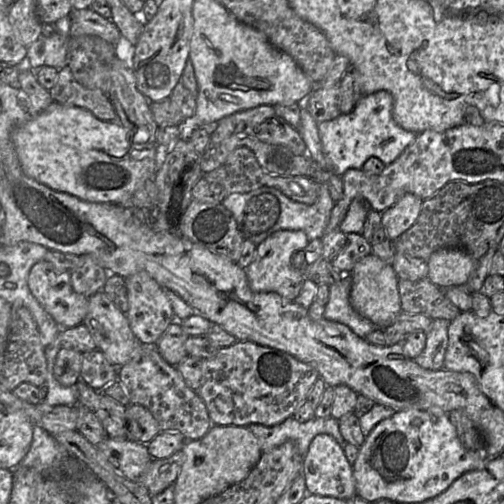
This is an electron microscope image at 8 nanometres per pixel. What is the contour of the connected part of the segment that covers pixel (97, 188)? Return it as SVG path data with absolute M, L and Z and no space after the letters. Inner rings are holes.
M54 101L50 106L48 106L44 111L38 113L34 117L27 120L25 123L20 125L12 134L13 143L22 167L23 172L36 180L37 182L48 186L49 188L58 191L70 194L72 196L77 197L78 199L91 202L91 203L113 203L120 205L122 203L126 203L126 201L130 201L136 189L139 185L146 181L149 178L154 179L154 175L158 170L158 147L157 145L151 145L150 143L135 143L132 144L132 136L133 132L126 127L124 127L121 123L117 121L103 121L95 117L90 111L70 105L63 105L56 101ZM138 150L140 153L145 156L143 160L135 160L132 158L131 151Z

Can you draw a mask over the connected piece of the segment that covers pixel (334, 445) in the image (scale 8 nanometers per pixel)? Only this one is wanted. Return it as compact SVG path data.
M319 434L311 442L303 460L303 476L307 494L350 499L356 495L353 466L349 464L343 448L328 434Z

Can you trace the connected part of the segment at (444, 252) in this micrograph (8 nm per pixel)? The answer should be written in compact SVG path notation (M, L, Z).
M439 249L427 261L428 278L440 288L465 285L472 276L477 260L463 249Z

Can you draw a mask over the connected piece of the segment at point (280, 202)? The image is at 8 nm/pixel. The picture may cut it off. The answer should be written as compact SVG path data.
M323 184L319 185L318 199L313 205L294 201L278 189L267 186L247 193L230 194L221 204L232 213L245 240L252 241L256 246L279 230L302 230L306 233L309 241L312 241L321 238L325 233L330 213L336 204L332 200L328 188Z

